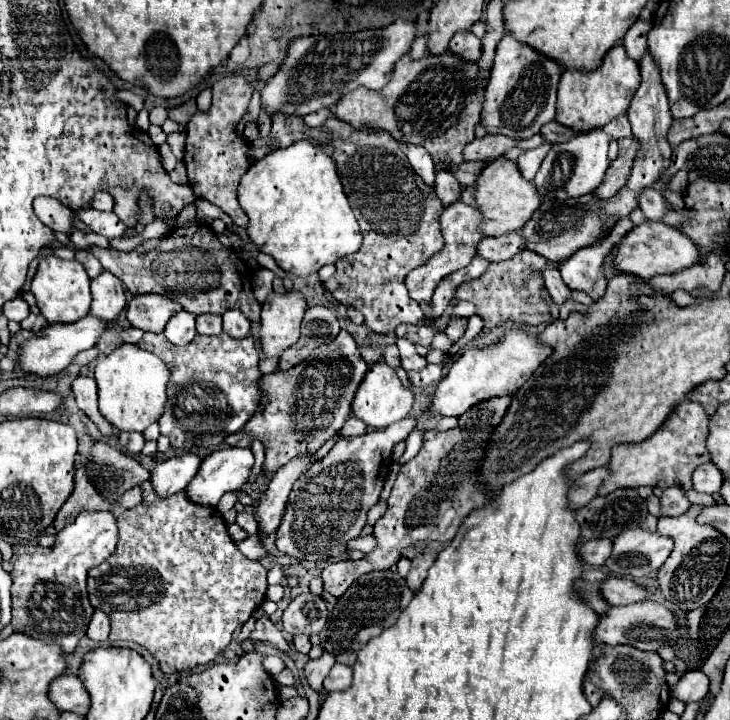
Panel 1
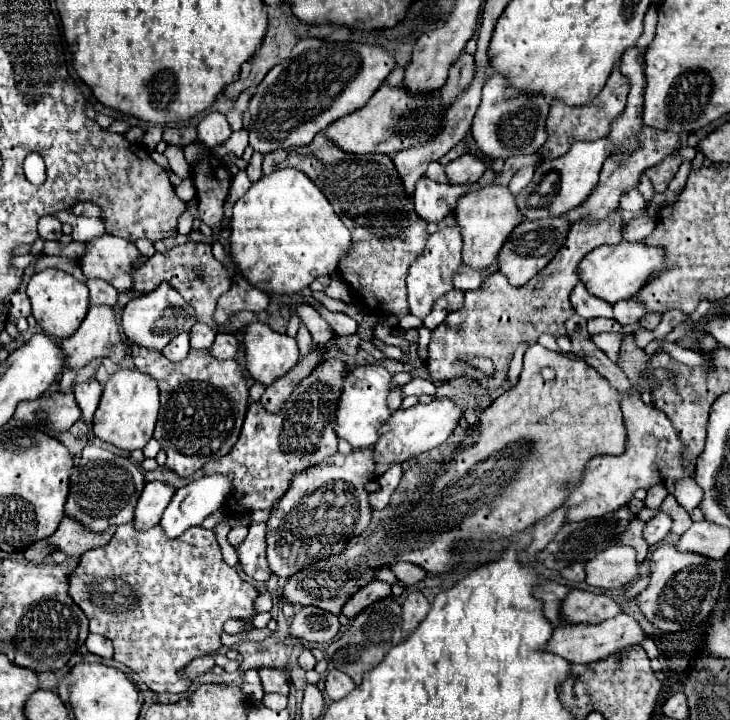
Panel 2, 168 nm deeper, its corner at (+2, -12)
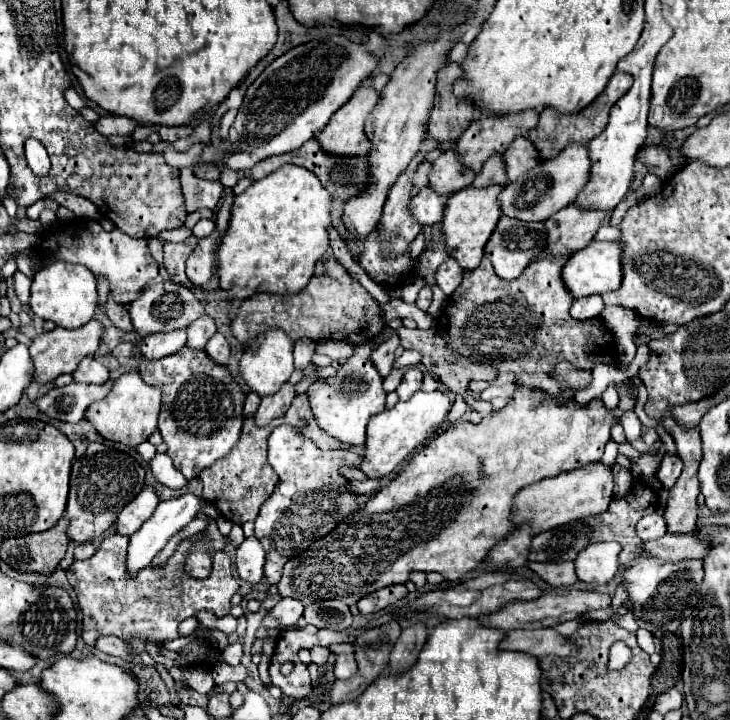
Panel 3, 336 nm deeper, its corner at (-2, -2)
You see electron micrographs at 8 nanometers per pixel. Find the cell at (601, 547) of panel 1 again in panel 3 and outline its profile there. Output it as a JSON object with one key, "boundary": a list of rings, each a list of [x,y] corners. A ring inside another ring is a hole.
{"boundary":[[[529,562],[529,568],[535,570],[545,582],[553,586],[571,586],[577,582],[575,564],[573,562],[559,562],[559,564],[539,564]]]}

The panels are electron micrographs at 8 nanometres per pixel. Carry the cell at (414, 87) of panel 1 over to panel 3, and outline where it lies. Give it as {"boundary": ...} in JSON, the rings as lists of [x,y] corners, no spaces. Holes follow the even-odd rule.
{"boundary":[[[361,86],[353,98],[337,110],[337,114],[319,132],[317,140],[321,148],[331,154],[365,156],[371,150],[371,142],[363,130],[367,114],[377,106],[381,94],[371,86]]]}

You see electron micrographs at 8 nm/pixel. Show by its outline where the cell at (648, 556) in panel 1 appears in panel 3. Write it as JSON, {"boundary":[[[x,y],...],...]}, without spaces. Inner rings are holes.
{"boundary":[[[619,542],[589,544],[575,560],[577,578],[595,584],[609,582],[611,578],[615,578],[619,570],[619,554],[621,554]]]}

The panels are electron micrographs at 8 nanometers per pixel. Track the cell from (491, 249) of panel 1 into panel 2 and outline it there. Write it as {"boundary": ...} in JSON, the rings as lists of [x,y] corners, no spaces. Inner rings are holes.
{"boundary":[[[461,264],[461,268],[457,268],[457,272],[451,278],[451,284],[455,290],[461,290],[461,292],[477,290],[481,286],[483,278],[491,272],[497,272],[495,264],[493,264],[493,268],[487,268],[487,270],[473,270],[473,268],[467,268],[465,264]]]}

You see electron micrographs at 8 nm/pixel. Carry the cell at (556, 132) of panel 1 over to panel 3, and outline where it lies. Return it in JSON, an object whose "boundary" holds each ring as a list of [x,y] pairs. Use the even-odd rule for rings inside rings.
{"boundary":[[[501,154],[491,156],[485,164],[483,170],[477,174],[473,186],[475,188],[485,188],[491,184],[507,184],[507,172],[505,172],[505,162]]]}

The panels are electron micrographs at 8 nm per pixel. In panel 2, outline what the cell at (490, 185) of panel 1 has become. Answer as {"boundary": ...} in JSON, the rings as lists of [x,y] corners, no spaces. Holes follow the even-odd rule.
{"boundary":[[[495,184],[463,194],[457,200],[453,214],[457,226],[463,232],[463,264],[471,268],[489,268],[495,262],[495,256],[499,254],[503,240],[507,240],[507,236],[511,234],[511,228],[519,224],[519,220],[523,220],[519,208],[515,208],[515,196],[509,192],[509,188]]]}

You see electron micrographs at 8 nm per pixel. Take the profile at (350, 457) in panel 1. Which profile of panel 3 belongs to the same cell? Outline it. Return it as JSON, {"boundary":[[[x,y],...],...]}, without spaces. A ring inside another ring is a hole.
{"boundary":[[[279,426],[269,436],[269,464],[279,474],[279,486],[275,486],[271,498],[261,506],[255,520],[255,536],[261,540],[267,562],[265,574],[271,584],[279,582],[279,574],[287,560],[301,554],[315,538],[323,538],[339,526],[343,520],[355,514],[361,504],[359,496],[349,492],[349,480],[341,474],[341,468],[359,468],[363,456],[353,450],[321,452],[315,444],[305,440],[295,428]]]}

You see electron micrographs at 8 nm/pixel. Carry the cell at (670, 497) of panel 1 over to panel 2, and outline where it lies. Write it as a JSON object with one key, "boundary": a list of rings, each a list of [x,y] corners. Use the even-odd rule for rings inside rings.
{"boundary":[[[659,510],[659,514],[655,518],[651,518],[647,524],[645,524],[645,530],[643,530],[643,538],[649,546],[655,546],[659,544],[661,540],[665,540],[667,532],[671,530],[671,518]]]}

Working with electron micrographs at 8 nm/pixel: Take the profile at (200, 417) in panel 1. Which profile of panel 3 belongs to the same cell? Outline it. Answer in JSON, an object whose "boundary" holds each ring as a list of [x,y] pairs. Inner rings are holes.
{"boundary":[[[141,340],[133,344],[133,360],[139,366],[139,374],[147,384],[159,386],[163,392],[163,404],[161,404],[161,414],[159,414],[159,432],[163,436],[163,442],[167,444],[167,454],[171,456],[175,468],[185,476],[185,478],[195,478],[203,468],[211,466],[215,460],[227,456],[231,448],[237,444],[241,426],[243,426],[243,404],[245,404],[245,392],[241,386],[233,380],[229,366],[213,362],[205,350],[195,350],[185,346],[177,354],[171,354],[167,358],[157,358],[149,360],[143,358],[141,350]]]}

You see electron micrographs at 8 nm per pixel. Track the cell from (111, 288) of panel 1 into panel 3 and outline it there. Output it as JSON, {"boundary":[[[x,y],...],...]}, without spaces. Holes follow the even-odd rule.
{"boundary":[[[93,318],[85,326],[79,326],[79,328],[73,328],[73,330],[67,330],[67,328],[59,328],[57,326],[55,330],[43,332],[41,336],[37,336],[37,340],[33,340],[31,346],[29,346],[31,356],[33,356],[33,362],[35,362],[35,380],[39,384],[45,384],[49,380],[55,380],[59,374],[73,372],[77,368],[77,364],[85,356],[93,356],[97,352],[103,332],[105,332],[103,324]]]}

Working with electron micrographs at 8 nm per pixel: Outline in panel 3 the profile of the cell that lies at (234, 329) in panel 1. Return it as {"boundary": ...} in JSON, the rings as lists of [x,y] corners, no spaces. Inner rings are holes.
{"boundary":[[[217,332],[217,334],[207,342],[205,352],[207,352],[215,362],[219,362],[219,364],[227,364],[229,356],[231,356],[229,342],[227,342],[227,338],[225,338],[221,332]]]}

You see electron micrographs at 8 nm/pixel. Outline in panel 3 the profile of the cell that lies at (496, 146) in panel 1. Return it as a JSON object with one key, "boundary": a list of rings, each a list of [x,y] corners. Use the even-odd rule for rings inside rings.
{"boundary":[[[447,150],[441,158],[433,162],[433,170],[429,176],[429,184],[439,194],[451,194],[461,188],[471,186],[475,180],[475,172],[469,166],[463,166],[453,150]]]}

